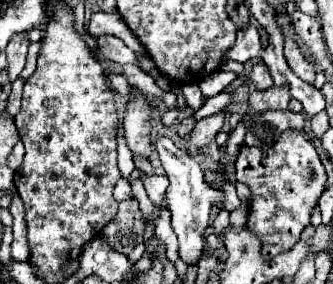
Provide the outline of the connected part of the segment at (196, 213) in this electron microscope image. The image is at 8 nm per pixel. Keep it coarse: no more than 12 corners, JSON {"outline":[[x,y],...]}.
{"outline":[[169,137],[155,141],[169,177],[179,257],[197,265],[211,203],[199,163]]}

